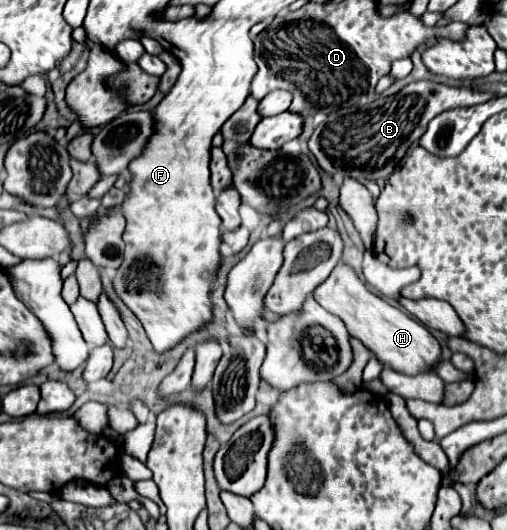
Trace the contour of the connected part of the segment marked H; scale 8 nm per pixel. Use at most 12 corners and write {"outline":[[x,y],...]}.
{"outline":[[348,264],[314,290],[382,364],[430,370],[428,328],[372,294]]}

